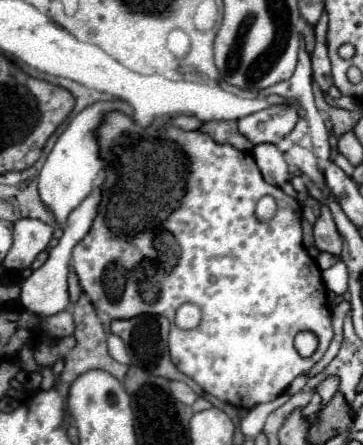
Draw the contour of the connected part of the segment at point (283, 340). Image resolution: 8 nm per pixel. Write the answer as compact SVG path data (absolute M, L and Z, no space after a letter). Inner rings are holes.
M164 124L160 138L154 136L154 142L156 154L176 156L176 198L168 200L166 218L136 222L134 234L128 234L130 222L126 222L126 234L116 234L108 224L108 218L122 218L122 200L102 202L92 228L72 252L72 270L78 274L82 290L90 296L92 304L112 320L134 318L138 314L166 316L170 320L172 362L208 394L242 410L250 410L262 402L272 402L288 390L294 378L308 374L332 342L326 286L324 282L321 284L316 260L302 246L302 206L280 188L264 182L248 152L240 152L230 144L216 144L208 134L198 130L184 132L176 126ZM266 194L276 198L278 210L270 222L260 222L254 210L256 202ZM148 280L160 288L160 296L158 288L140 288L140 284ZM184 302L192 302L202 308L202 322L194 330L180 330L174 324L176 308ZM300 330L310 330L320 340L318 350L310 358L302 358L294 348L294 336Z

